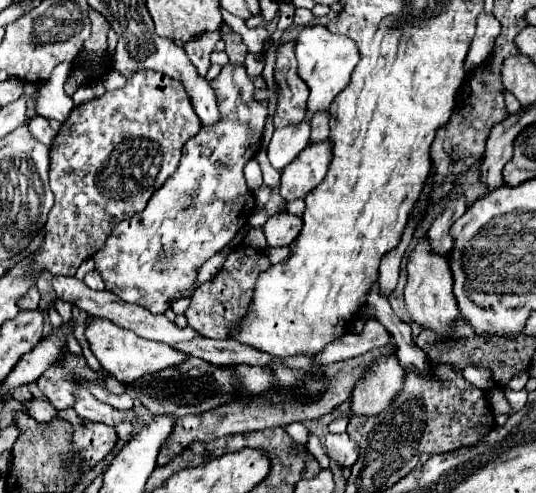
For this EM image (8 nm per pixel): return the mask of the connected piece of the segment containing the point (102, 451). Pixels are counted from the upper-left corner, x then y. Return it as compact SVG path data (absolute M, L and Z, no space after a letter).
M59 411L57 417L69 421L75 429L73 435L73 449L81 455L89 467L97 465L101 459L105 459L117 445L117 431L105 423L97 421L85 421L75 411Z

